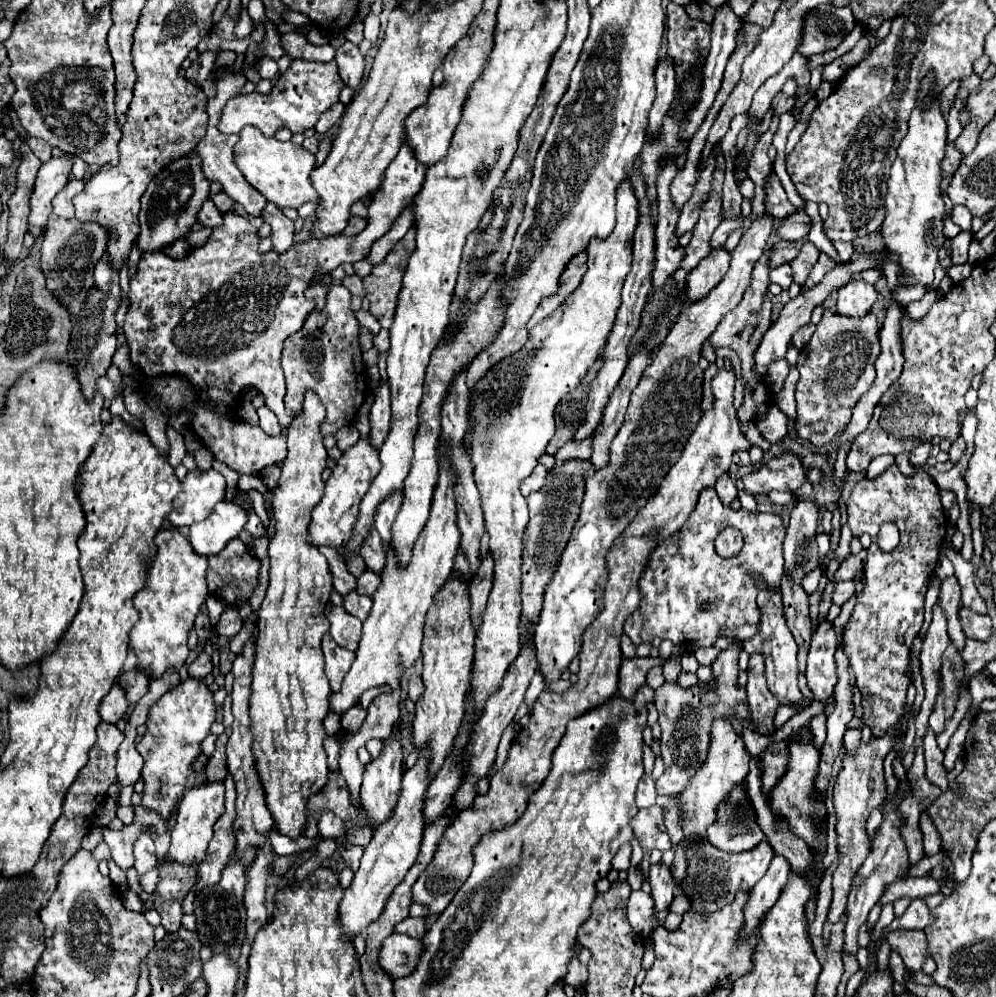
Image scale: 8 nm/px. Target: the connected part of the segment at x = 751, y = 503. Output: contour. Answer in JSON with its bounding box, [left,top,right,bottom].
[735,479,757,510]

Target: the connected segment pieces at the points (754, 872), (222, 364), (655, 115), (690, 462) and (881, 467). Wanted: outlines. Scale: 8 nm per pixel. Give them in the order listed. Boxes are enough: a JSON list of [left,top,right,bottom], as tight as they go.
[[681,840,775,912],[125,144,425,474],[649,56,675,130],[623,368,749,542],[865,454,895,478]]

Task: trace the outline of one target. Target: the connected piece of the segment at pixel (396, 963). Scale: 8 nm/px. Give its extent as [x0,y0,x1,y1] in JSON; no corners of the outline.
[379,934,421,978]

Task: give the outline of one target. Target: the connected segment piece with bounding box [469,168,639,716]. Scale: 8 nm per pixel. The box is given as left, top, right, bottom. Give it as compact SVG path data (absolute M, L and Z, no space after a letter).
M627 170L627 176L623 178L623 184L617 188L617 224L615 230L603 238L603 240L591 240L587 254L587 274L583 276L579 288L565 300L563 306L559 306L551 316L547 316L543 322L539 322L531 330L531 340L527 340L527 346L523 346L515 356L503 358L495 368L487 370L487 374L475 384L471 392L469 402L469 420L475 420L471 424L471 462L473 462L473 478L481 494L481 508L485 518L485 532L489 534L489 552L495 562L493 572L493 588L489 594L487 608L481 616L481 624L475 628L475 660L473 660L473 672L471 672L471 688L469 688L469 700L473 702L475 716L483 714L483 704L501 688L503 676L511 662L519 654L519 614L521 614L521 536L529 522L529 510L527 500L519 492L519 482L527 478L533 468L537 466L537 458L545 454L545 448L549 440L555 434L555 420L553 412L557 402L571 390L577 388L577 384L583 380L587 370L595 364L599 358L599 352L607 344L607 338L613 328L613 320L617 314L617 308L621 304L621 288L627 272L631 270L631 244L633 234L639 224L639 200L635 196L633 184L631 184L631 172Z

